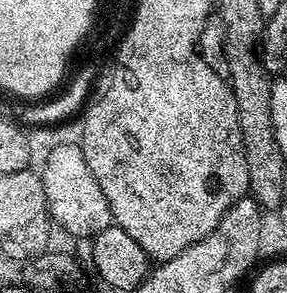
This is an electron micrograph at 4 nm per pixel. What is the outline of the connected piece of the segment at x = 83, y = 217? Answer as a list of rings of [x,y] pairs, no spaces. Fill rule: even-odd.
[[[67,142],[52,148],[40,171],[52,221],[77,238],[92,239],[112,225],[110,205],[95,180],[78,143]]]

